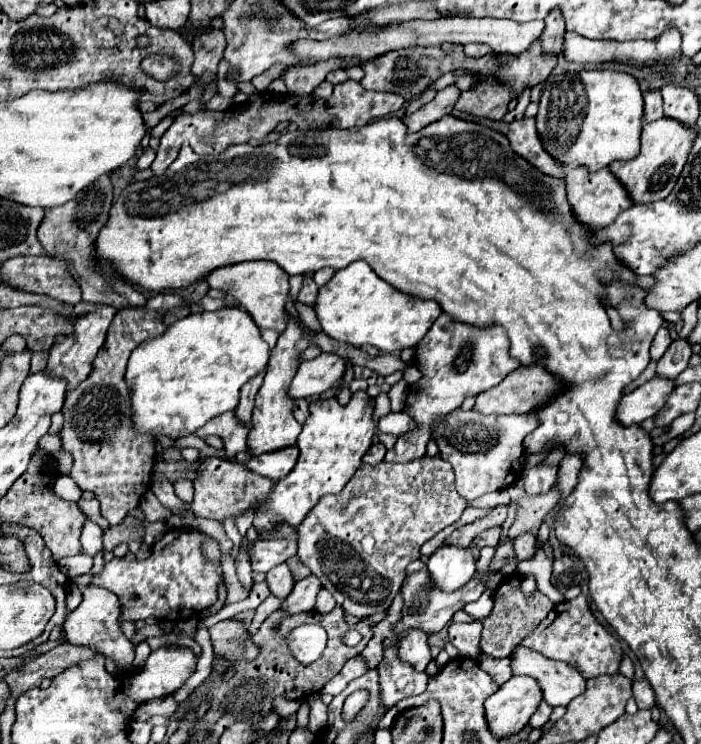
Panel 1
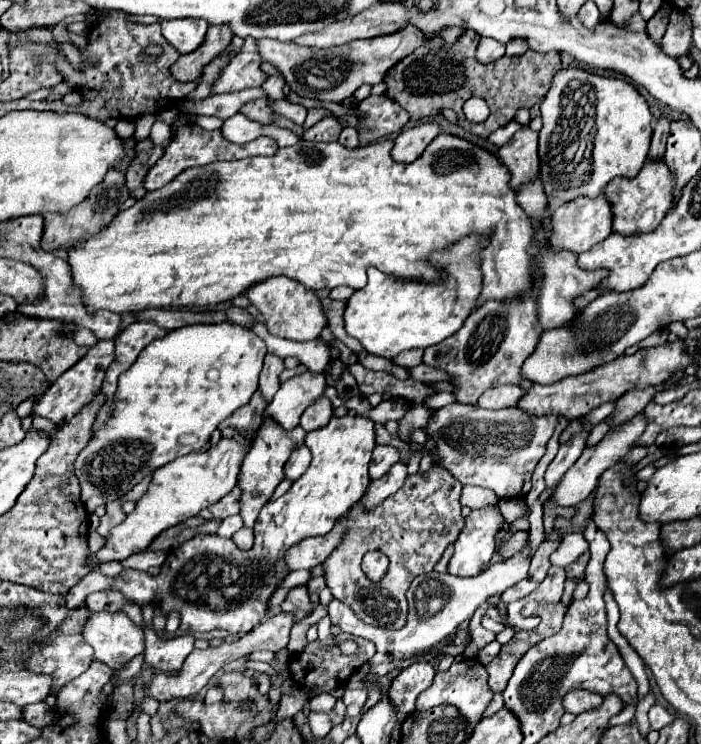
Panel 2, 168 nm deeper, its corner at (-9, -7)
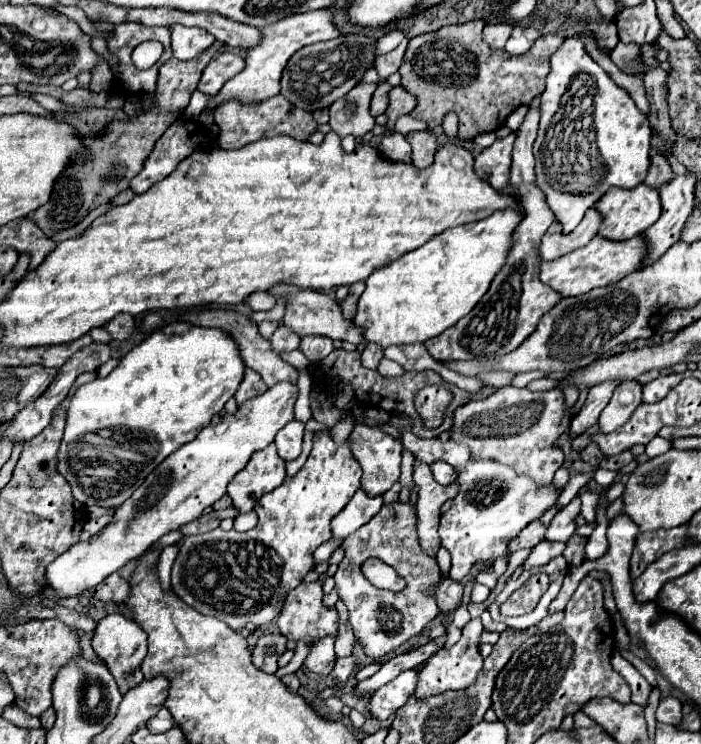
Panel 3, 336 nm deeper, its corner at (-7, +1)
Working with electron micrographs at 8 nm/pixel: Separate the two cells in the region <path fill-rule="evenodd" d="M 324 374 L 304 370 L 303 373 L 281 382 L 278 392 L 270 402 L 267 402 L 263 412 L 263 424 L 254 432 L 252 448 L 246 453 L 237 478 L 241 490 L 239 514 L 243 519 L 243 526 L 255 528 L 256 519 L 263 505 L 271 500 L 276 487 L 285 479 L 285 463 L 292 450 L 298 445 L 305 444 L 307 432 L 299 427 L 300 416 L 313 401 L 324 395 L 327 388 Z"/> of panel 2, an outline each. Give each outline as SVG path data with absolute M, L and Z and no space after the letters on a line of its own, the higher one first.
M304 370L303 373L281 382L278 392L267 402L263 422L272 419L286 431L299 426L301 413L325 393L327 381L324 374Z
M267 419L254 432L252 448L246 453L237 478L237 484L241 490L239 514L243 519L243 526L255 528L256 519L263 505L271 500L276 487L285 479L286 461L295 447L305 444L306 434L307 432L299 426L286 431L272 419Z

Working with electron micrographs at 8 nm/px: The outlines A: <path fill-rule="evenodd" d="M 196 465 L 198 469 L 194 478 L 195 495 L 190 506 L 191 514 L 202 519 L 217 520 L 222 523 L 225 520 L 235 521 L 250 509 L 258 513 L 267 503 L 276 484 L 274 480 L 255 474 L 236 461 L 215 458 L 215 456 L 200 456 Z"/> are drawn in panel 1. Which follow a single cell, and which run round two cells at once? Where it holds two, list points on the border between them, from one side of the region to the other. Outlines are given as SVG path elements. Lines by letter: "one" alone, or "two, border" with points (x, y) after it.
A: one

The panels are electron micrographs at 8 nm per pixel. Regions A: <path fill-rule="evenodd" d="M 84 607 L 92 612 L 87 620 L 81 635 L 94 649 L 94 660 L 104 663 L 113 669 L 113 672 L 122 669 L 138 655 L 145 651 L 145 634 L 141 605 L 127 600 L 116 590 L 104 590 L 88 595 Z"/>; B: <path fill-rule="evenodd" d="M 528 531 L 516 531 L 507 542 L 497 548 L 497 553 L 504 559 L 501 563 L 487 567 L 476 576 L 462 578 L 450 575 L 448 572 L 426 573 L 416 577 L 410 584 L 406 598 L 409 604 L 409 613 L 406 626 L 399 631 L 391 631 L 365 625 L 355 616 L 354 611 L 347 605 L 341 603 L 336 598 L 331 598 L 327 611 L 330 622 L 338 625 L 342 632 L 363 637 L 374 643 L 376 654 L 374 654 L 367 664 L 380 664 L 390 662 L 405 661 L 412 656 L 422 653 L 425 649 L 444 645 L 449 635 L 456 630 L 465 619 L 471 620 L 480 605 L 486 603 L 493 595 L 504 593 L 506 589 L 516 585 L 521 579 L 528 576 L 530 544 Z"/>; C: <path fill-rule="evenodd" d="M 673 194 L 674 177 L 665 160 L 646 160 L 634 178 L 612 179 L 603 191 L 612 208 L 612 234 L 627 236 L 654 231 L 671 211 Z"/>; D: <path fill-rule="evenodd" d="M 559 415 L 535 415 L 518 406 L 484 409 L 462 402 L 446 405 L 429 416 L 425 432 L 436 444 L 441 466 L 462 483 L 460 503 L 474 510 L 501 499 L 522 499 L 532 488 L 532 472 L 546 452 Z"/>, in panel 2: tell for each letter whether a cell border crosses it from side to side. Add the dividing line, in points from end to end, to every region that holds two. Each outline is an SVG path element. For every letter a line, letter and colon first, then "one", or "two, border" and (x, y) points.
A: two, border (92, 612), (99, 610), (122, 610), (136, 624), (143, 626)
B: two, border (527, 542), (520, 552), (504, 560)
C: one
D: two, border (463, 486), (478, 485), (491, 490), (499, 497)

